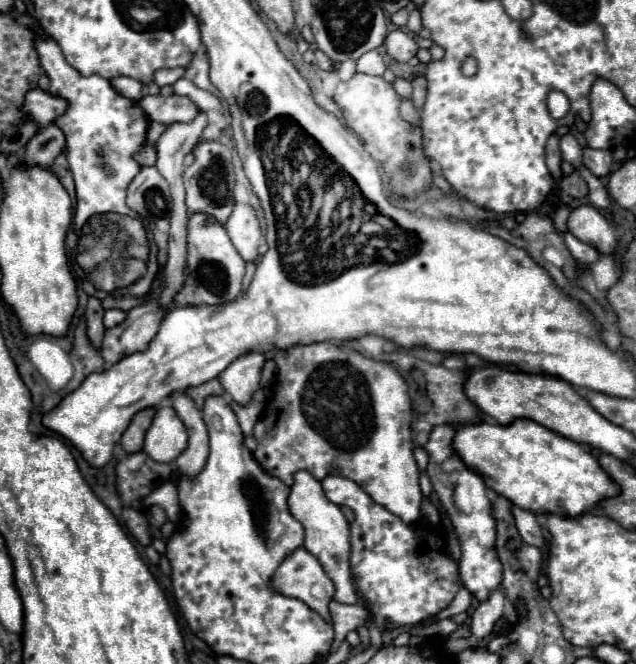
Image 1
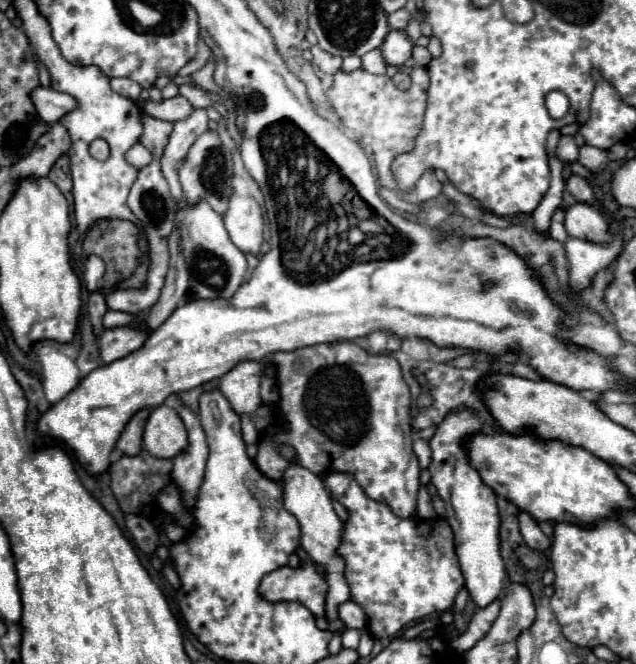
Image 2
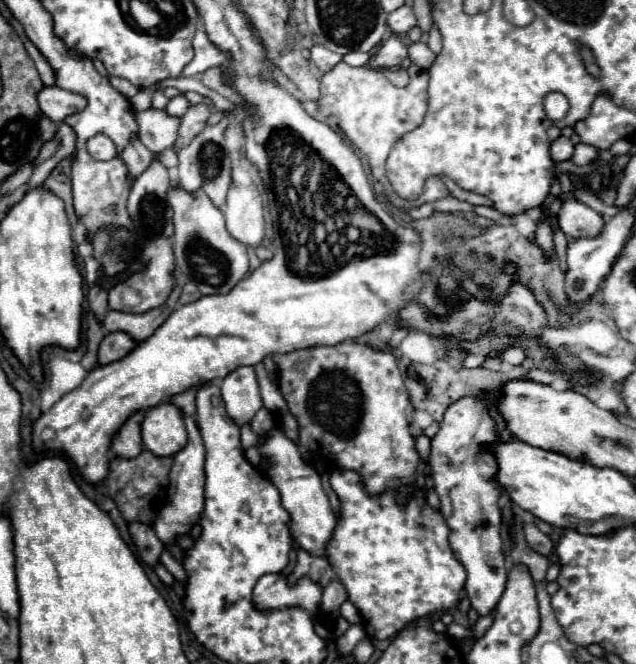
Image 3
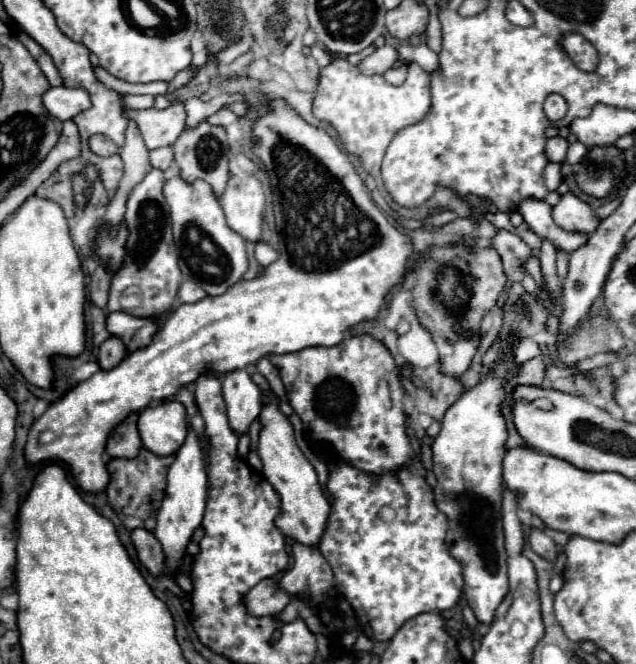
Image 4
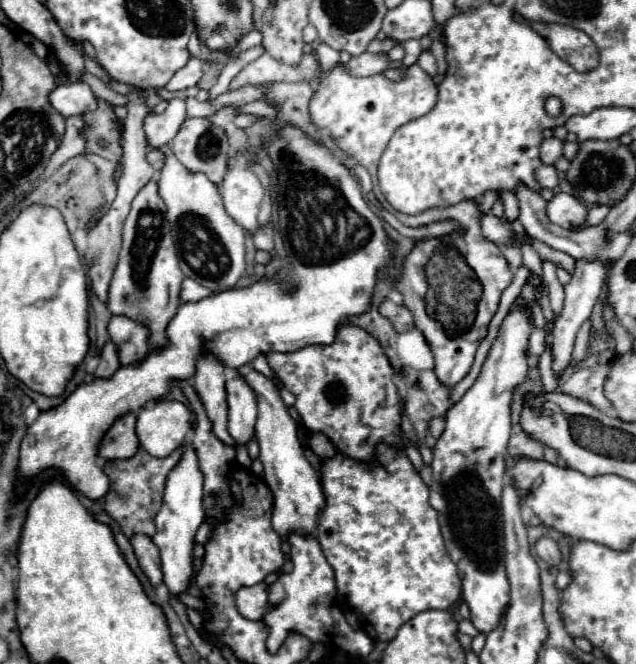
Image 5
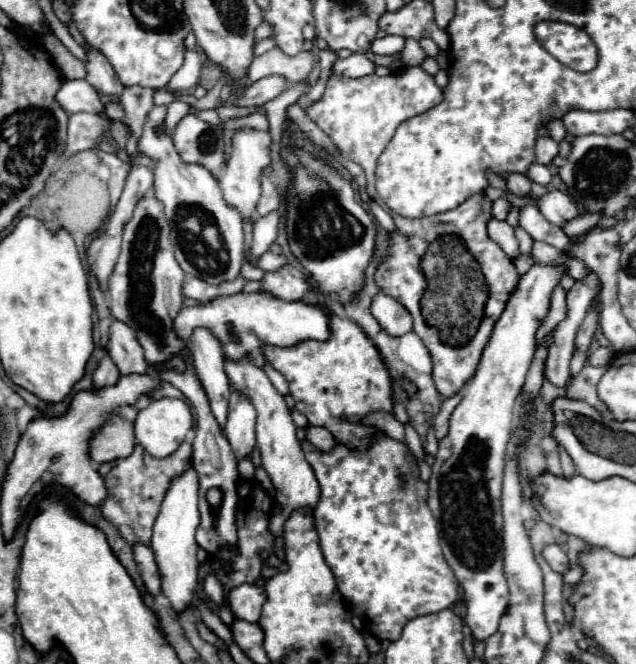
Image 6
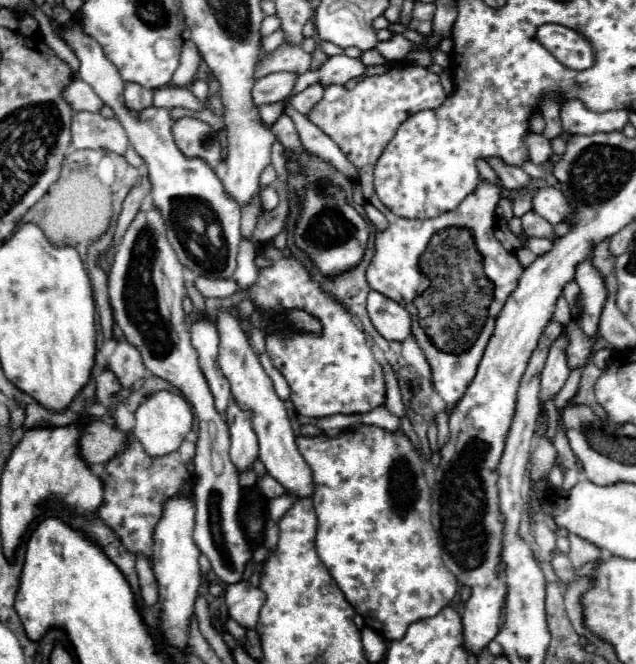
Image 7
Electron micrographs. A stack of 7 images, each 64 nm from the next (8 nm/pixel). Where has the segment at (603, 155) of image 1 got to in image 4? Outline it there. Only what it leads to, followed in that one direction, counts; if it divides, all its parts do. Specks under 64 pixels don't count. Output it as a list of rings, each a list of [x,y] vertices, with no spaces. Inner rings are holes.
[[[574,142],[574,144],[570,144],[570,148],[568,148],[566,162],[568,162],[568,164],[578,164],[588,152],[590,152],[590,148],[586,148],[582,142]]]

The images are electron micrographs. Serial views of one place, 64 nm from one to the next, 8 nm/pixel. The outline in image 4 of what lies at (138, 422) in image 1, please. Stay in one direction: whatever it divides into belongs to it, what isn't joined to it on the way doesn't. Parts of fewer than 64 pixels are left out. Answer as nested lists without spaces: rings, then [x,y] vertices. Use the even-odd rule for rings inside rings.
[[[134,412],[130,418],[126,418],[126,436],[110,436],[108,444],[106,444],[106,452],[112,458],[136,458],[140,448],[142,448],[142,440],[138,434],[138,414]]]

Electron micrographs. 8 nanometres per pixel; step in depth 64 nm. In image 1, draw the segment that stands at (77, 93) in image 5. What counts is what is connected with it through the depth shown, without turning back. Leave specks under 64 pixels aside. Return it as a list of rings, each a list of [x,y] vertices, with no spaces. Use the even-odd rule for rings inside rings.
[[[34,88],[24,96],[24,112],[28,112],[28,116],[32,116],[40,128],[52,124],[60,114],[64,114],[64,110],[66,102],[62,98],[42,92],[40,88]]]

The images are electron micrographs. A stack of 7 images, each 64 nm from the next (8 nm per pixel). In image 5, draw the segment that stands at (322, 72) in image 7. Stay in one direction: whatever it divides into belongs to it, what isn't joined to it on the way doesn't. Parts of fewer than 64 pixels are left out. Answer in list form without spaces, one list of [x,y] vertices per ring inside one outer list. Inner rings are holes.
[[[364,52],[360,56],[354,56],[344,66],[354,76],[374,76],[374,74],[382,74],[390,66],[390,58],[388,58],[386,52],[380,52],[380,54],[368,54],[368,52]],[[258,100],[258,102],[252,102],[252,104],[244,104],[244,106],[238,106],[236,108],[240,114],[256,114],[256,116],[268,116],[268,118],[276,118],[276,108],[272,108],[268,102],[262,102],[262,100]]]

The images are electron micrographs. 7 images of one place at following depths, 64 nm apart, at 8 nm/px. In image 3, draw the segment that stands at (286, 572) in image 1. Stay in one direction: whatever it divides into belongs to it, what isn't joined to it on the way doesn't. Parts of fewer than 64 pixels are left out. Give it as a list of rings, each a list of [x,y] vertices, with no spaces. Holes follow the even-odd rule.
[[[266,574],[254,588],[254,604],[262,610],[300,606],[316,616],[320,610],[322,590],[324,588],[308,576],[302,576],[300,580],[296,580],[296,584],[290,584],[288,574]]]

